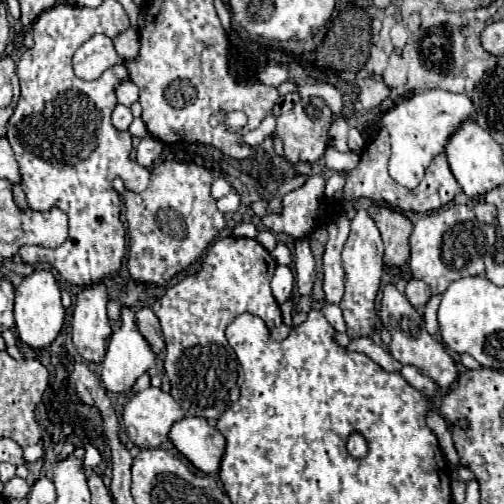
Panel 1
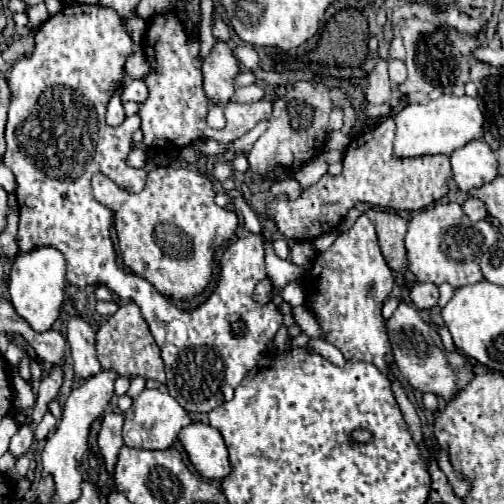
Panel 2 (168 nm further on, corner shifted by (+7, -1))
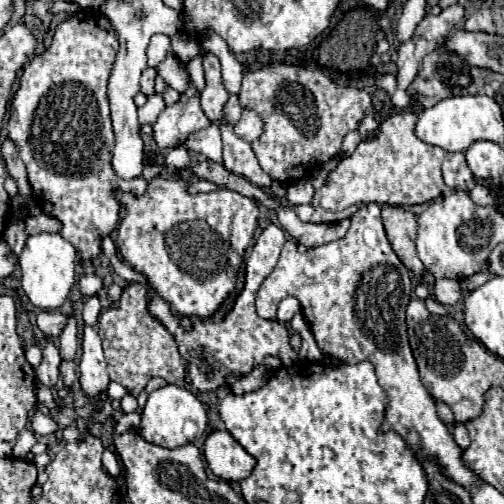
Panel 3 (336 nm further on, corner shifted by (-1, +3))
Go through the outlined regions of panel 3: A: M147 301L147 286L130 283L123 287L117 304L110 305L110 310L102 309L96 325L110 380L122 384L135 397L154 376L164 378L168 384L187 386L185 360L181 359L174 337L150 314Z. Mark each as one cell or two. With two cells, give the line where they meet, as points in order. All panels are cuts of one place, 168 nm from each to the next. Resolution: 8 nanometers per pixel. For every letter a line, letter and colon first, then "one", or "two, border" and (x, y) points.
A: one

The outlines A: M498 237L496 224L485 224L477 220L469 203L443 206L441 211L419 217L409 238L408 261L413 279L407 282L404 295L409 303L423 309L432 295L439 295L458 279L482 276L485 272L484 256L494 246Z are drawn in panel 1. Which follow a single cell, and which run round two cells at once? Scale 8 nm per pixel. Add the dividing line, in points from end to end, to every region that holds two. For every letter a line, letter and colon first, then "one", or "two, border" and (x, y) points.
A: two, border (413, 278), (422, 280), (429, 288), (431, 295)

